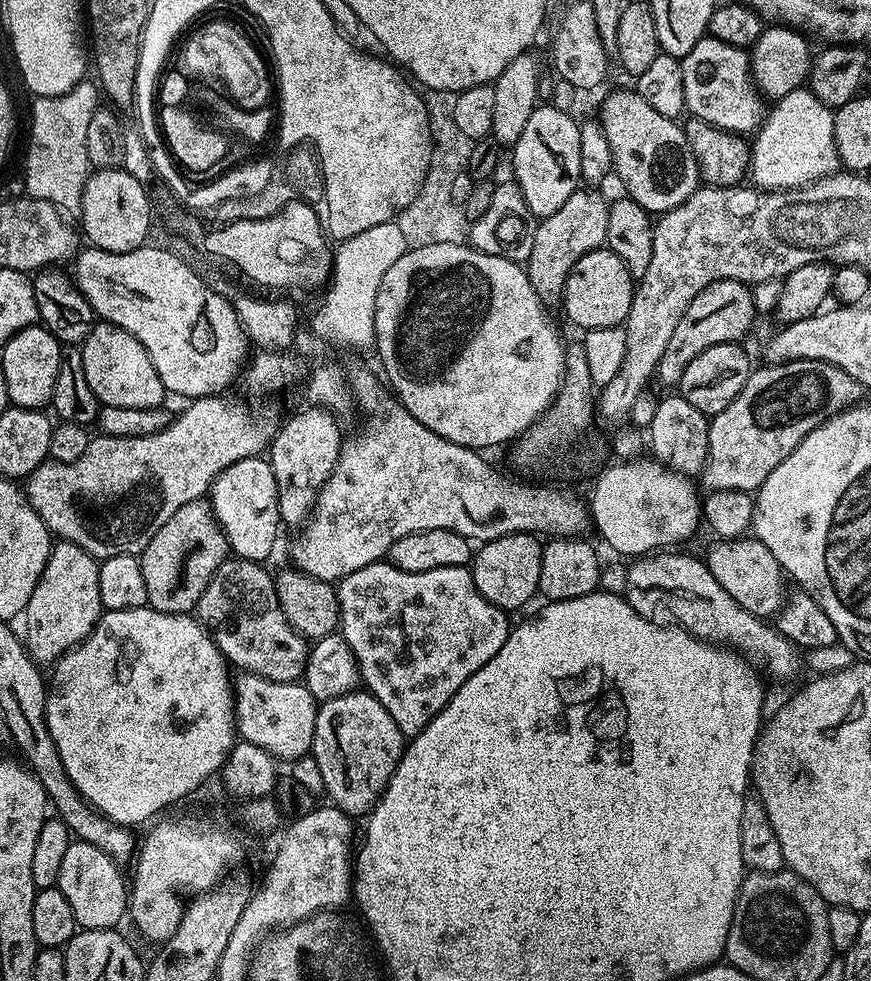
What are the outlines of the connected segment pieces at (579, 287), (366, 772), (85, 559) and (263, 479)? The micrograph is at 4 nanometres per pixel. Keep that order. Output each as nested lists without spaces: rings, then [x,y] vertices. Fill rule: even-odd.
[[[607,246],[595,248],[587,252],[570,270],[564,282],[562,305],[564,312],[580,327],[589,328],[618,328],[623,325],[630,314],[634,281],[630,270]]]
[[[367,690],[345,691],[317,707],[310,755],[322,770],[326,796],[341,813],[364,814],[371,809],[387,788],[405,747],[406,738],[398,730],[398,722]]]
[[[66,539],[53,543],[52,553],[46,562],[46,570],[42,574],[38,586],[34,586],[34,594],[26,609],[26,617],[28,616],[26,647],[33,661],[49,660],[49,662],[55,662],[59,660],[69,649],[81,644],[96,628],[102,615],[100,595],[98,594],[99,569],[100,565],[96,557],[90,555],[82,546],[72,544]]]
[[[251,456],[226,466],[210,487],[210,509],[229,549],[239,559],[264,562],[276,544],[276,531],[282,528],[280,507],[272,465],[260,456]]]

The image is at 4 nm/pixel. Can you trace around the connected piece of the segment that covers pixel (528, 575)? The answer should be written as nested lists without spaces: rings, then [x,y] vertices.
[[[508,531],[505,536],[481,543],[470,561],[470,571],[478,594],[494,607],[503,608],[509,614],[515,613],[515,608],[522,607],[532,595],[537,595],[543,553],[541,541],[530,533]]]

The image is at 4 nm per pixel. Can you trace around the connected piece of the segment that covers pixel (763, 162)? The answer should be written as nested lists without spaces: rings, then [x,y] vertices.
[[[811,87],[795,88],[790,94],[779,97],[775,101],[776,109],[771,109],[759,132],[755,135],[756,145],[750,148],[751,183],[757,189],[766,192],[784,192],[785,190],[800,190],[811,186],[821,178],[839,173],[842,165],[840,154],[836,149],[836,114],[827,104],[821,102]]]

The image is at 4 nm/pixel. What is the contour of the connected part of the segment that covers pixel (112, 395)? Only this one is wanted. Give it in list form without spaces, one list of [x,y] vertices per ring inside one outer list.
[[[97,323],[84,339],[80,353],[86,382],[101,405],[159,408],[165,403],[166,389],[162,378],[158,378],[150,354],[146,354],[142,342],[138,342],[134,334],[126,334],[126,330],[113,324]]]

